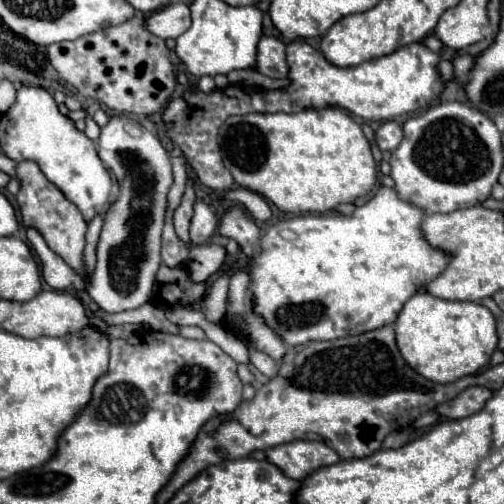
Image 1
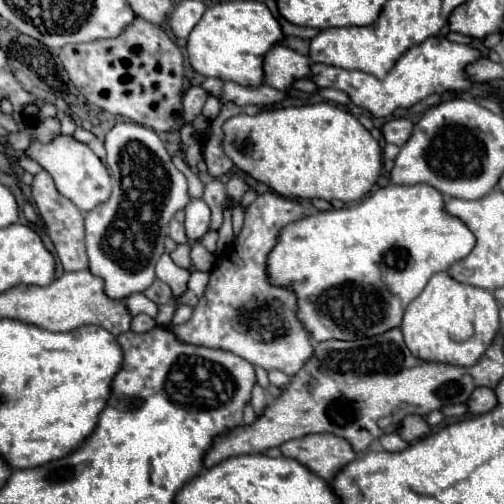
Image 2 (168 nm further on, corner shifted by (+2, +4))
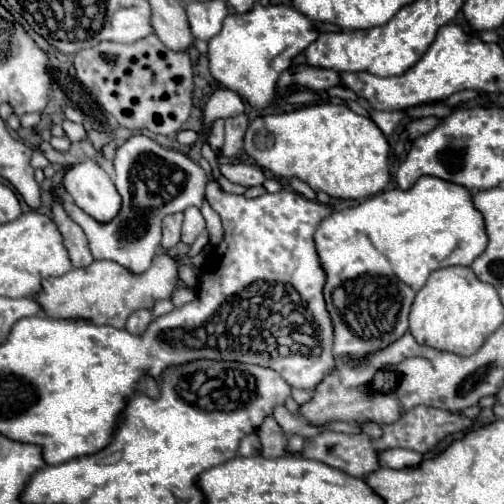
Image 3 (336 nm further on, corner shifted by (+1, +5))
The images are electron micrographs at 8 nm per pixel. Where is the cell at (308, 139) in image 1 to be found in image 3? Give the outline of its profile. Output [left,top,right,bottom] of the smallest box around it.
[244,105,390,199]

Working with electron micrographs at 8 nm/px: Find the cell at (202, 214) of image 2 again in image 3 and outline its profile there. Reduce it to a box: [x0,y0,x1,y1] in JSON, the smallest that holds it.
[182,207,206,245]

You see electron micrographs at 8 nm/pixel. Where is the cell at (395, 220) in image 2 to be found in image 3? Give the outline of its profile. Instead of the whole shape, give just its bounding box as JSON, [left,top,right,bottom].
[314,177,488,357]

